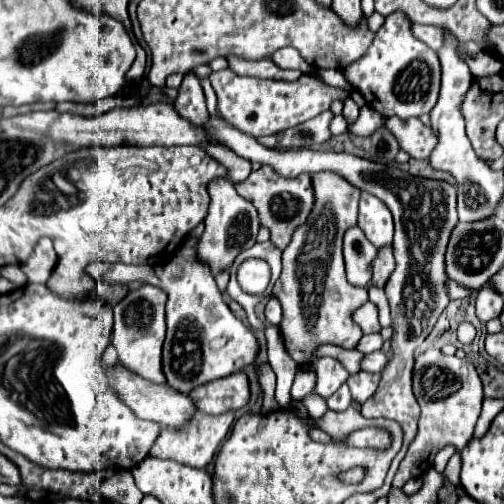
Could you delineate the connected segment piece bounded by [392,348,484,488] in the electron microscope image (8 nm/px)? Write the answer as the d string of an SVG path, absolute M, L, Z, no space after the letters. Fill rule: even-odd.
M436 348L416 356L412 370L412 390L421 408L418 430L394 476L394 488L402 488L410 478L422 476L433 465L434 454L438 454L444 446L454 446L458 453L461 451L472 438L484 398L482 382L474 364L460 360L458 366L456 356L446 356Z

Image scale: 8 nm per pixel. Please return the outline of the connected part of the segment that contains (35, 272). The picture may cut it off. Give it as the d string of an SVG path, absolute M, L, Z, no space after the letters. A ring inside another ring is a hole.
M42 242L30 254L28 262L24 262L20 268L26 274L28 282L42 282L44 284L50 278L50 272L56 266L56 260L58 260L58 256L56 256L54 248L46 248L46 244Z

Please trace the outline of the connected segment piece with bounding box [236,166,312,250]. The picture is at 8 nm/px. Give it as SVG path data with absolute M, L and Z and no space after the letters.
M262 166L260 170L252 172L244 182L236 184L236 190L242 198L250 200L256 206L260 224L270 230L270 240L280 250L288 246L292 230L300 226L300 222L308 218L308 210L312 210L312 182L308 174L300 174L296 178L284 178L276 174L272 166Z

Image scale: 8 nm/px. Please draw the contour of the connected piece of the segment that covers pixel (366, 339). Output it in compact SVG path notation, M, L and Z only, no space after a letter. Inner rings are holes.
M366 334L360 338L360 342L356 344L356 350L362 352L362 354L370 354L374 350L380 350L382 348L382 336L380 334Z

